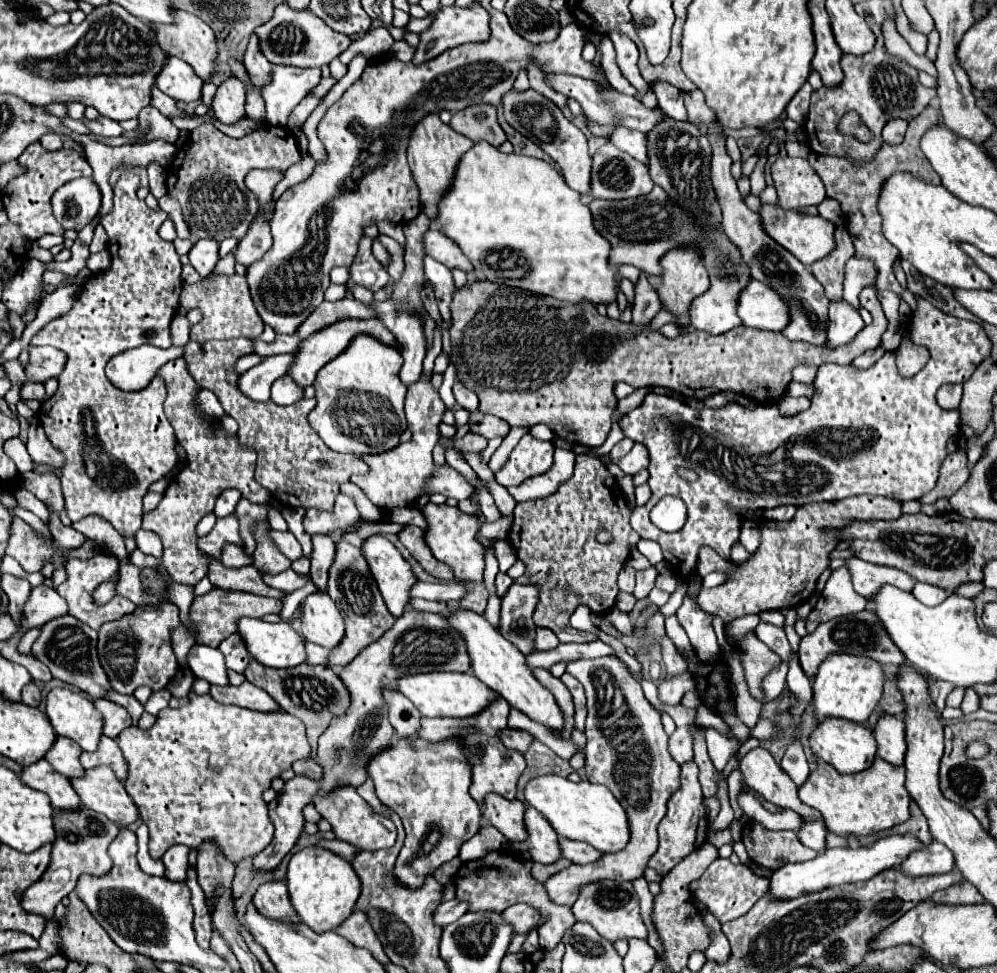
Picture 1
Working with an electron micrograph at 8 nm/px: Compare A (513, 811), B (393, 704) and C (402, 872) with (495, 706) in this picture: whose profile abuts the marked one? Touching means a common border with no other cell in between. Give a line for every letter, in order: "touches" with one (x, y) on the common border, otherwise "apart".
A: touches (499, 795)
B: touches (418, 727)
C: touches (466, 759)

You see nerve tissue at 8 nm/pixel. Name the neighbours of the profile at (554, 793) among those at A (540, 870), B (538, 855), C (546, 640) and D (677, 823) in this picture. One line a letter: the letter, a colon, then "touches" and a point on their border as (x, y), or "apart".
A: apart
B: touches (544, 818)
C: apart
D: apart

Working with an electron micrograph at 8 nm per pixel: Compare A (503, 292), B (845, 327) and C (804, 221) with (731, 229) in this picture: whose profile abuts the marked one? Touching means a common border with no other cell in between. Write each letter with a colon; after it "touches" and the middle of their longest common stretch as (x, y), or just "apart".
A: touches (799, 340)
B: touches (827, 323)
C: touches (780, 243)

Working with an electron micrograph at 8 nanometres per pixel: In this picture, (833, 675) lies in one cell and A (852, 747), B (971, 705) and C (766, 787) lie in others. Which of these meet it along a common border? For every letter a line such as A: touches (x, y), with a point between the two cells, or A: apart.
A: touches (840, 717)
B: apart
C: apart

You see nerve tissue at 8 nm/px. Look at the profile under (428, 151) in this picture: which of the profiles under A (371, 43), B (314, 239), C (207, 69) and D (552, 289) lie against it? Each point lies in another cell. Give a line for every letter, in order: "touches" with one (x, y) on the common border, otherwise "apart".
A: apart
B: touches (407, 160)
C: apart
D: touches (451, 179)

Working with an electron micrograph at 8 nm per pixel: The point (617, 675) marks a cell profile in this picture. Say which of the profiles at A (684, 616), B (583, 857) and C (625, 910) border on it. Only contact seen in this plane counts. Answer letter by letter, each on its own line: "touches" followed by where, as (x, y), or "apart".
A: apart
B: touches (588, 863)
C: touches (597, 880)

